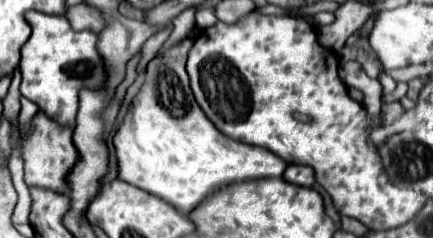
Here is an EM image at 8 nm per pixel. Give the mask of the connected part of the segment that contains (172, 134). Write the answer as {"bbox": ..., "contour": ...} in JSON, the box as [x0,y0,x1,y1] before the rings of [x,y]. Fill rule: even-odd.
{"bbox":[113,36,285,214],"contour":[[[185,36],[179,44],[157,54],[145,70],[145,82],[135,94],[123,124],[113,136],[117,156],[117,178],[129,182],[189,214],[211,192],[231,182],[281,176],[285,164],[273,152],[237,142],[221,134],[205,116],[189,88],[185,72],[187,52],[193,38]]]}

